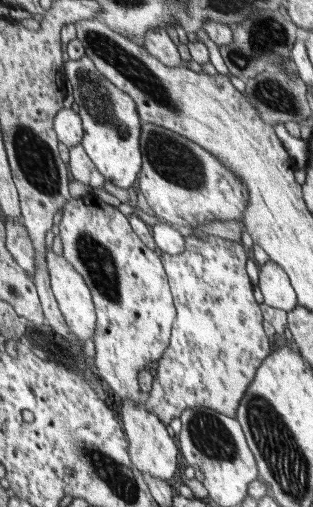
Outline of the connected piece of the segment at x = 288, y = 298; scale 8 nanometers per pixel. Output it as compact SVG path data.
M267 261L259 267L259 287L264 302L272 308L288 312L297 305L295 292L288 275L275 262Z

